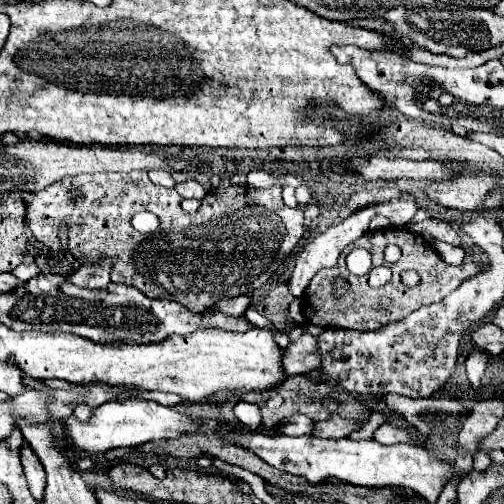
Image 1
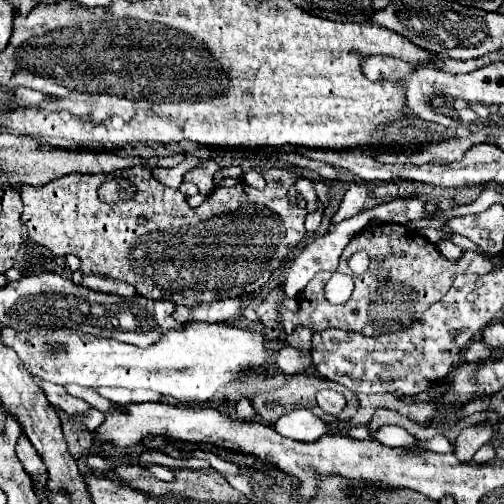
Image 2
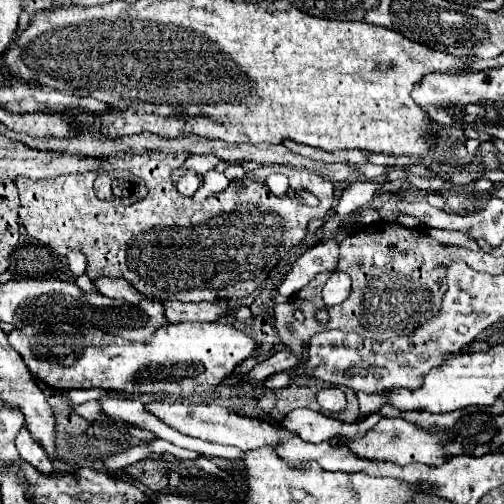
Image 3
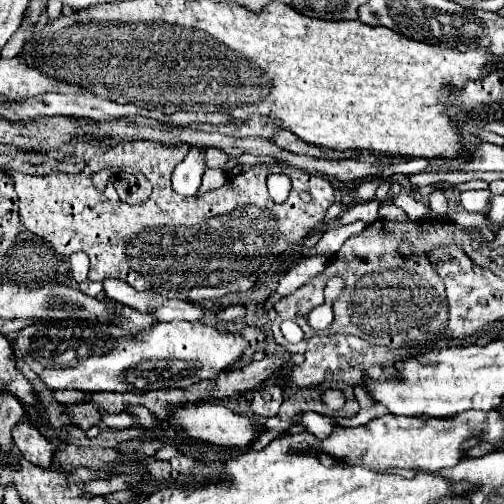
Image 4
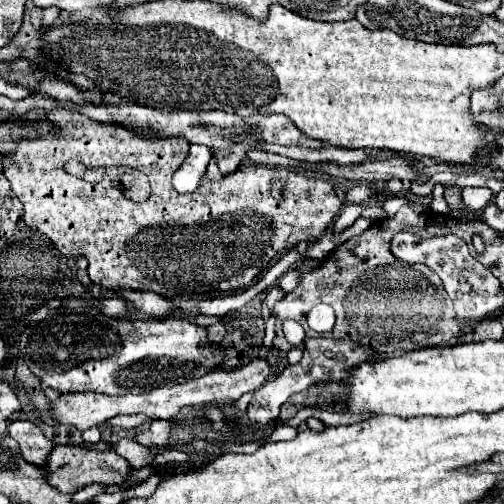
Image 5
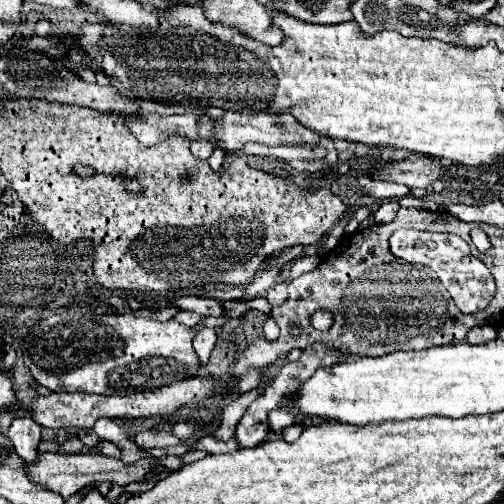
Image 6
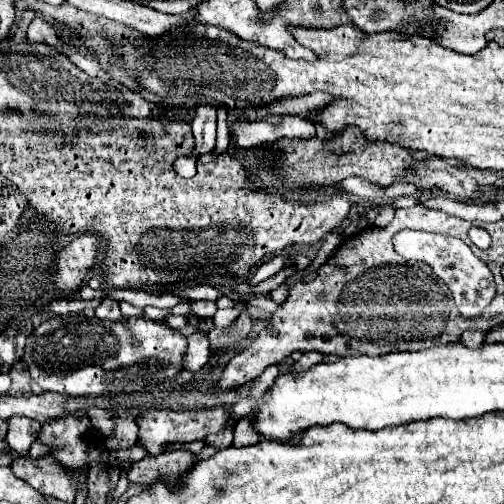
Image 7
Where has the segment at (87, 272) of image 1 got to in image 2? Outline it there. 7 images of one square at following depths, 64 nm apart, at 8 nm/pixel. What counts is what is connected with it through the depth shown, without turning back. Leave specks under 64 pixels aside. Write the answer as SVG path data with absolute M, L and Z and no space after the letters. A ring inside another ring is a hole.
M84 274L82 276L82 286L86 288L92 288L92 290L100 290L100 292L124 292L124 296L130 296L134 290L130 288L130 284L124 284L124 282L118 282L118 280L112 280L108 276L88 276Z

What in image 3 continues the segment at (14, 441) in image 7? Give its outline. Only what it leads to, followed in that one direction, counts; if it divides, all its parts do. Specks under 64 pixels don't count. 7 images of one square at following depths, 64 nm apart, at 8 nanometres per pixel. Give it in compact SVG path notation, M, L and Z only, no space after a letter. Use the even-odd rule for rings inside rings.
M24 428L20 430L20 436L16 436L16 448L18 448L20 458L22 458L24 462L32 464L40 474L46 474L46 476L52 474L54 466L52 466L52 462L48 460L46 452L40 450L40 444L36 444L36 442L32 440L32 436L28 436L28 432L26 432Z

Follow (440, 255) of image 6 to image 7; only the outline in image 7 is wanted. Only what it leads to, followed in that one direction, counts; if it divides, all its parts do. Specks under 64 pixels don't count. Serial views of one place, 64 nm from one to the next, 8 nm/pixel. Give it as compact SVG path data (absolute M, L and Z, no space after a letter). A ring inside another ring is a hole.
M400 230L392 238L394 250L406 260L426 262L434 274L450 288L454 302L462 316L478 316L484 306L488 306L495 297L496 283L490 268L472 254L472 250L454 236L418 232L418 230Z

